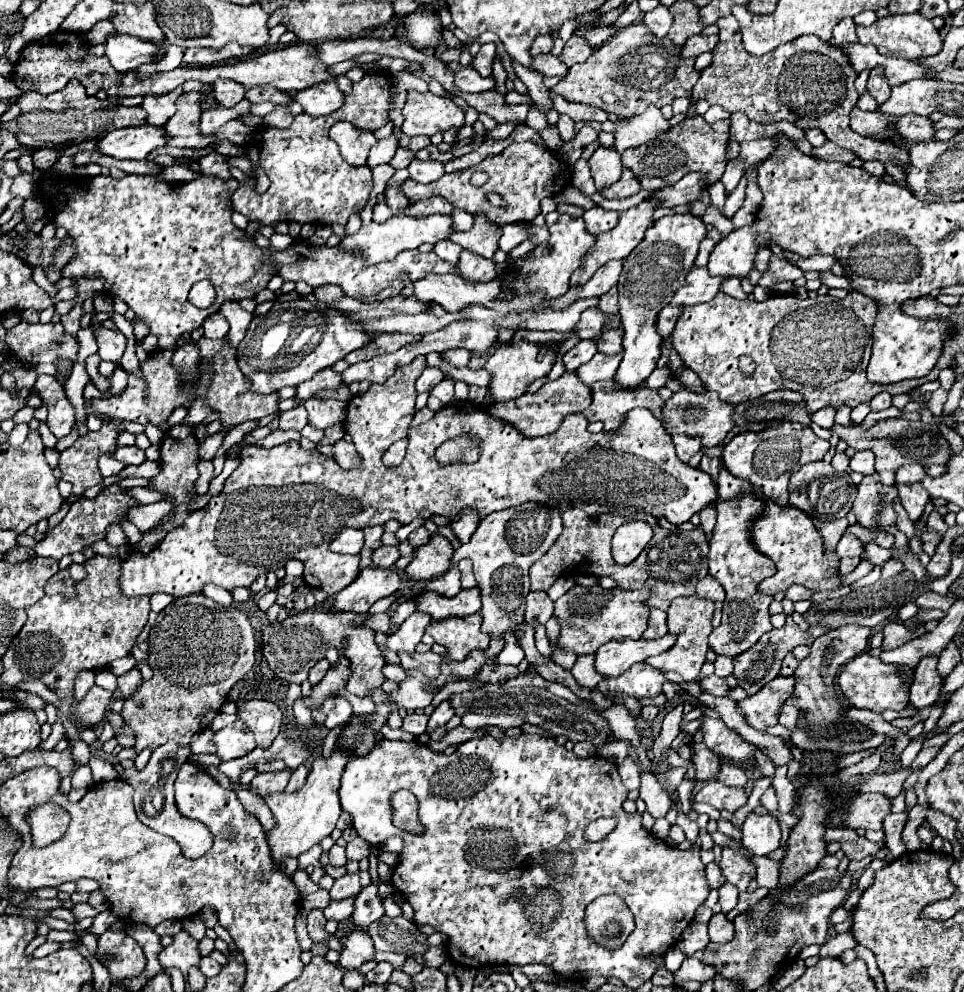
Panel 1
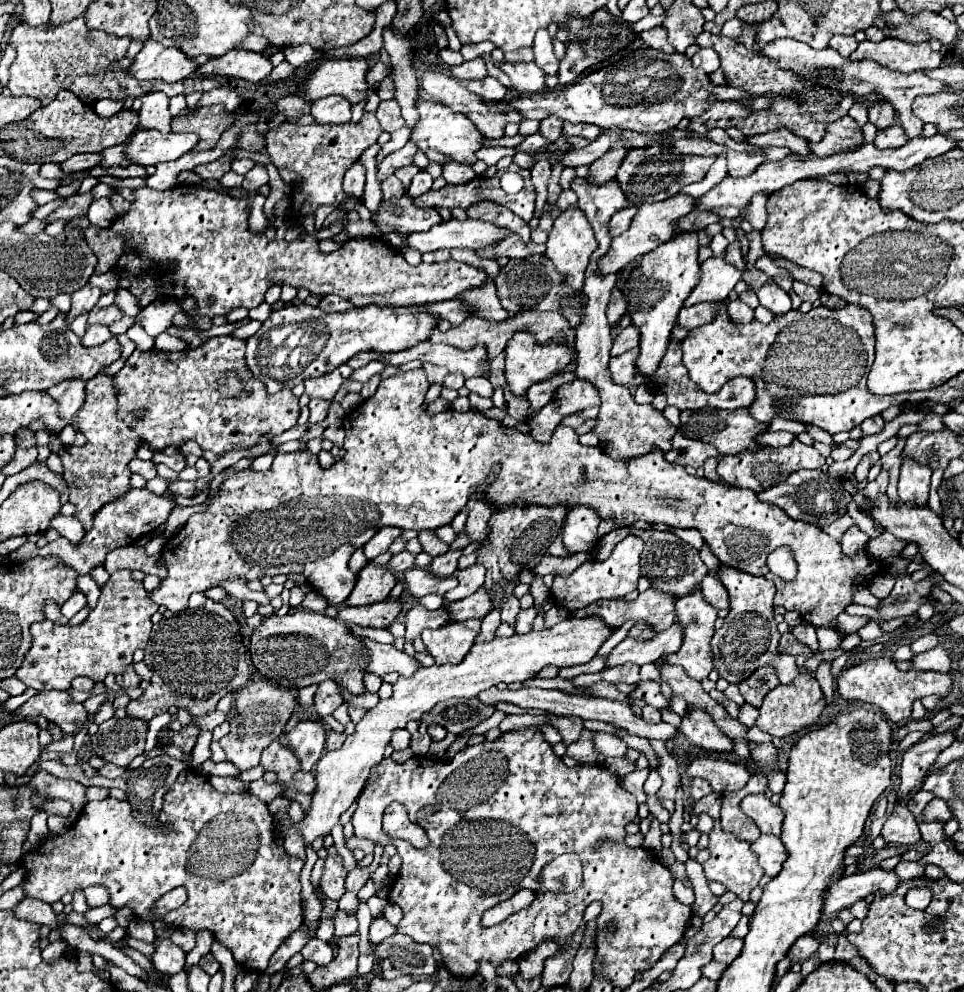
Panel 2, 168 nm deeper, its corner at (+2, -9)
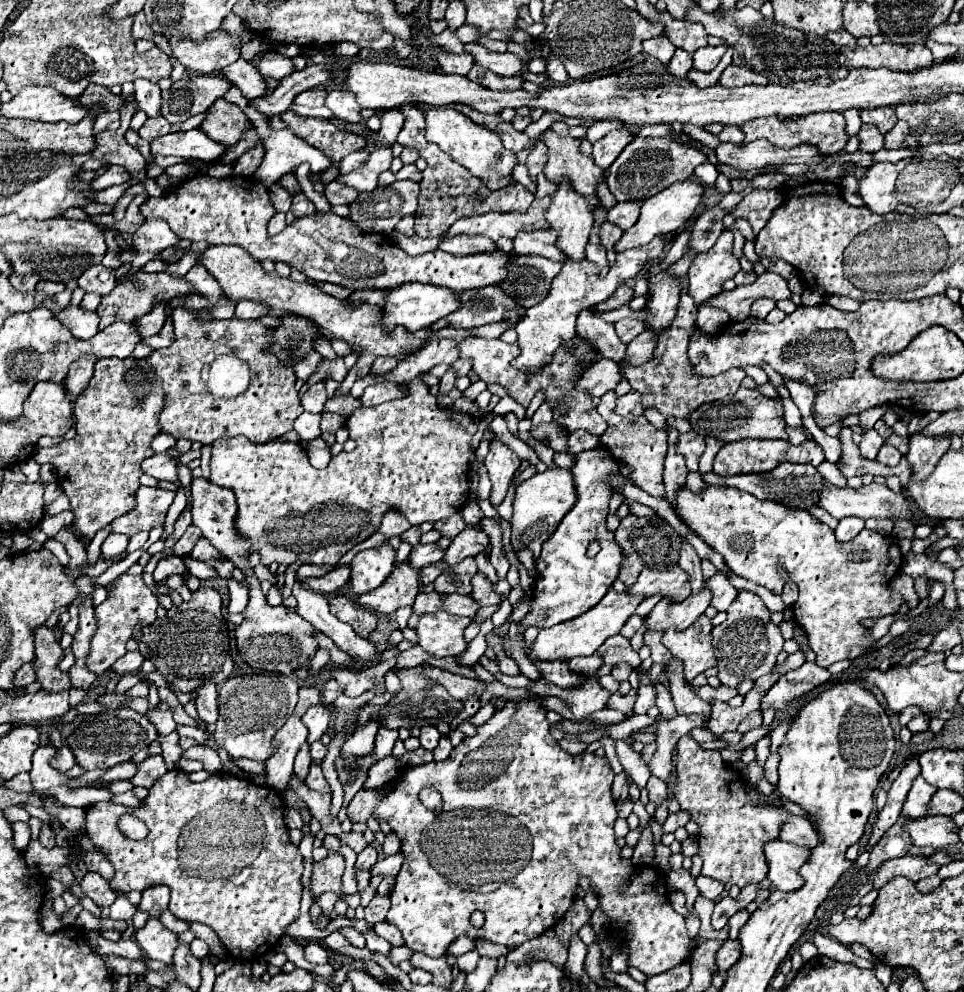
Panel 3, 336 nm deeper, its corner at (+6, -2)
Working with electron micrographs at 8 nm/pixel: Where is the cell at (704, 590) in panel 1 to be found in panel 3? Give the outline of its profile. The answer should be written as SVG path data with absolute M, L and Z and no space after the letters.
M720 572L714 574L712 578L706 578L704 586L712 592L712 606L716 610L720 610L720 612L724 612L732 604L732 600L736 598L736 594L738 594L738 590Z

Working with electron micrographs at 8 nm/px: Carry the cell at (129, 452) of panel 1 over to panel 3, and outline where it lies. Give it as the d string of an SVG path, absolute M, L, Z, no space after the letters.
M154 454L148 460L142 460L142 472L148 476L154 476L158 480L168 480L178 484L178 474L176 474L176 464L170 454Z

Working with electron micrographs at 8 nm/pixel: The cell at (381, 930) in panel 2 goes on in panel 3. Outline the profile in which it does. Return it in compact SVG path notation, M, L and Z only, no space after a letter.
M378 922L378 924L374 926L374 930L376 930L376 934L378 934L380 938L388 940L392 946L402 946L402 944L404 944L402 934L398 932L398 928L394 928L394 924L388 924L388 922Z

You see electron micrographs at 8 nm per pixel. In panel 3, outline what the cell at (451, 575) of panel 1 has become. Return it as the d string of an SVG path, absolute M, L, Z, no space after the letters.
M426 566L426 568L420 570L420 582L424 586L428 586L428 584L432 584L438 578L438 574L440 574L440 568L438 566Z

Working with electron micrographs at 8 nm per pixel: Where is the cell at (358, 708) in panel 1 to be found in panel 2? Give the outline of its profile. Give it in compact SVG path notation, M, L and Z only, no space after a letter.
M328 679L324 683L320 683L316 697L314 697L314 709L320 717L332 715L334 709L338 709L342 705L342 693L338 689L338 685L334 683L334 679Z

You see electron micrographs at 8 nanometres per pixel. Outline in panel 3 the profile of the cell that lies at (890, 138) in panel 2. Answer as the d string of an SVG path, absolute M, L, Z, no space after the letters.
M862 124L858 136L860 136L860 150L864 152L876 152L884 146L884 134L874 124Z

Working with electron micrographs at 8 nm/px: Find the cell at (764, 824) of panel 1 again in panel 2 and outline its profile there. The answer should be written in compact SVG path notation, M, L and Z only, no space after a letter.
M760 835L752 843L752 851L758 855L758 863L768 877L776 877L782 871L782 863L786 861L786 847L774 835Z

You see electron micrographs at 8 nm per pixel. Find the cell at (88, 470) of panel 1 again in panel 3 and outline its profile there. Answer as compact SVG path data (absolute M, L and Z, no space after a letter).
M100 358L94 366L94 376L88 388L74 400L74 428L76 436L68 442L60 442L50 448L34 448L32 458L38 464L54 464L58 468L58 484L68 496L74 512L72 526L84 536L94 538L98 530L108 526L114 518L122 516L130 508L134 508L134 492L142 474L140 462L152 456L150 442L158 434L158 412L162 412L162 384L148 368L148 364L136 364L132 358L128 362L120 358Z

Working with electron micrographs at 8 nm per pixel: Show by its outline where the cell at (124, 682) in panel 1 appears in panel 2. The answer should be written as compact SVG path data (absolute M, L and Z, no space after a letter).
M130 665L130 667L126 667L126 671L124 671L124 673L116 675L116 681L118 681L118 685L120 685L120 687L138 687L142 679L136 675L134 667Z

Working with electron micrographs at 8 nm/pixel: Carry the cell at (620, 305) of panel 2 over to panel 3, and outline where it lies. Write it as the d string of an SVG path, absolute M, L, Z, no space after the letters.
M622 284L622 286L618 286L616 288L616 292L608 298L608 300L604 300L604 302L600 302L600 304L596 304L596 312L610 312L610 310L616 310L616 308L620 308L620 306L624 306L624 304L628 304L630 302L630 298L632 298L632 288L630 286L626 286L626 284Z

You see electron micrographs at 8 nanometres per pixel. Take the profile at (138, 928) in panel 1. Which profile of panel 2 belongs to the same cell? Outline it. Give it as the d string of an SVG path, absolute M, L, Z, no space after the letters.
M138 917L128 925L128 935L134 937L134 939L140 939L140 941L146 941L146 943L152 943L156 939L152 923L138 919Z

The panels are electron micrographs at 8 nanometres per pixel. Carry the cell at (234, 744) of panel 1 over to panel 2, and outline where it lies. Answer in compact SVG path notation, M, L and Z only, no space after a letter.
M254 681L238 689L234 697L234 709L230 713L234 717L228 719L230 733L220 739L226 759L232 761L236 767L246 767L246 769L256 767L260 763L260 753L282 735L294 709L296 709L296 695L280 687L274 687L266 681Z

